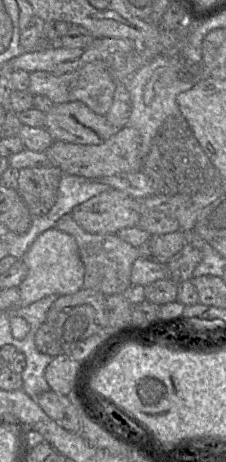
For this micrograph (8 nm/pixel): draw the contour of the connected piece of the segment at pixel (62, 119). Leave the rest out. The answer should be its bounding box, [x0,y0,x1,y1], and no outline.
[44,101,120,145]

